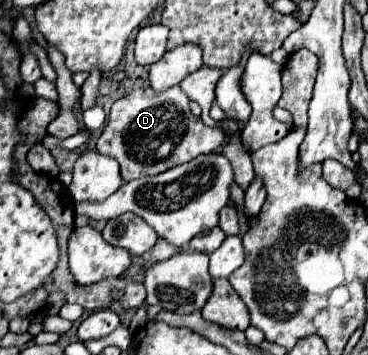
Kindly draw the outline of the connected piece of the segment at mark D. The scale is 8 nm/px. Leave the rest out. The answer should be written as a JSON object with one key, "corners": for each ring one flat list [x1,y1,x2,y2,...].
{"corners":[[179,86,165,92,139,88,111,106,107,124,97,140,97,152,115,158,121,166,123,182,129,182,141,176,161,174,197,158,199,154,215,152,223,142,225,134,219,128,205,126,201,118,191,112,189,98]]}

